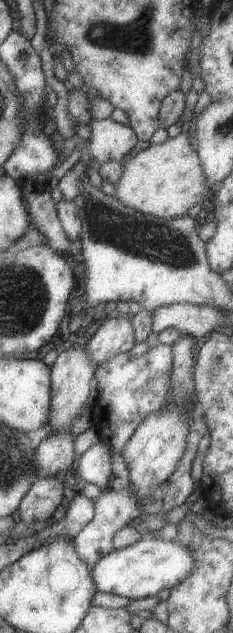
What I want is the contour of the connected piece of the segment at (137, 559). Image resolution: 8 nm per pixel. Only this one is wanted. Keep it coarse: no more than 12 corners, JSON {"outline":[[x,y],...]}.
{"outline":[[151,538],[90,570],[97,592],[165,596],[193,573],[188,542]]}

